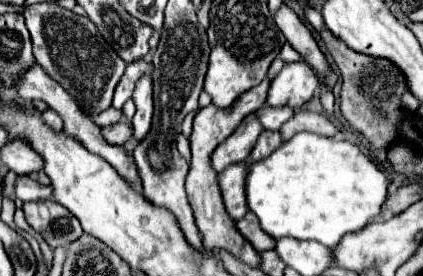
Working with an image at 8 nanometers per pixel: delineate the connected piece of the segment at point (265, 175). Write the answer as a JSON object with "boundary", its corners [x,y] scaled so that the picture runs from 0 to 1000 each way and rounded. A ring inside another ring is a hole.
{"boundary":[[[709,478],[690,507],[671,514],[634,572],[591,594],[582,645],[582,710],[591,761],[610,783],[619,833],[643,862],[704,862],[704,870],[747,870],[766,891],[790,899],[813,848],[856,833],[879,790],[898,783],[913,732],[917,645],[889,601],[889,587],[856,558],[842,522],[794,500],[766,500],[733,478]]]}

